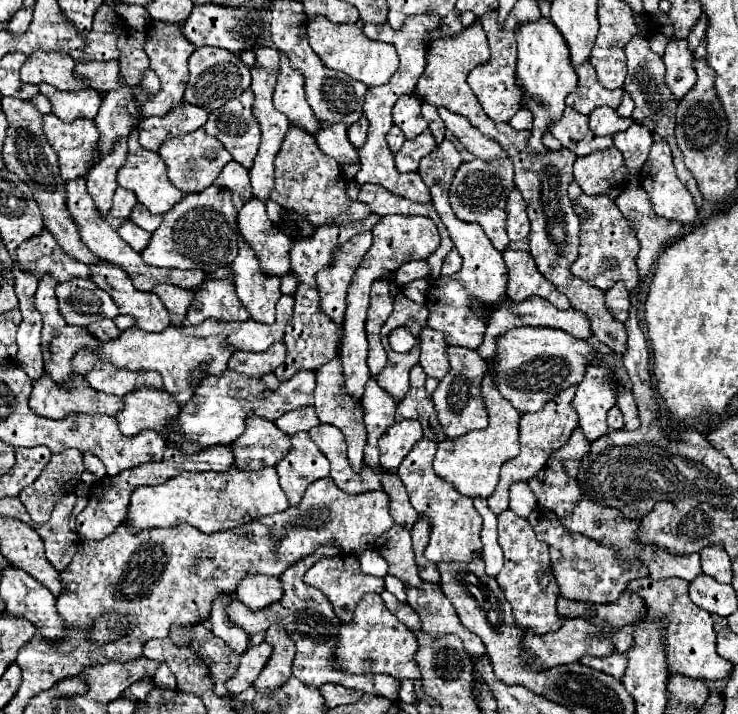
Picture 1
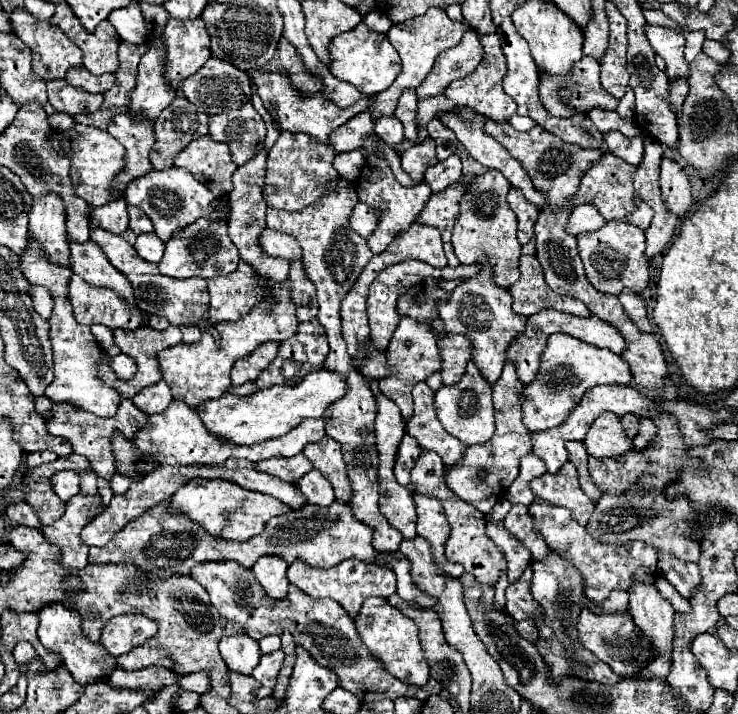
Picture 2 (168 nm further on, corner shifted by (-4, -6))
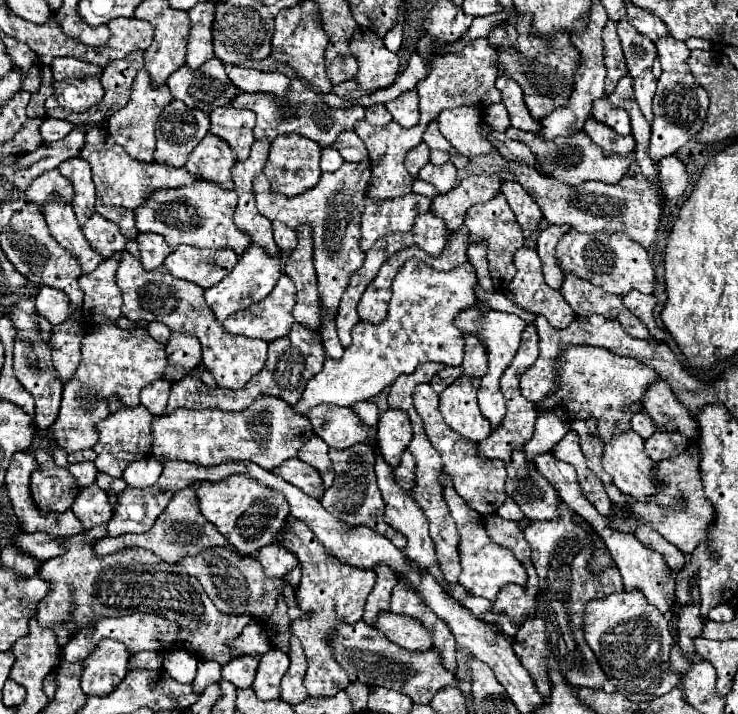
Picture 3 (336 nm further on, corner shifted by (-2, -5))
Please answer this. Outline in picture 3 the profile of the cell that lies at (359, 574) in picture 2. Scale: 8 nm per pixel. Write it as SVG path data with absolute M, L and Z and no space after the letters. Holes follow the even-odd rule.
M293 519L291 527L283 539L283 545L297 555L299 567L303 571L301 575L301 583L295 591L297 597L297 605L307 611L313 613L309 619L303 621L293 621L291 623L291 631L293 635L299 637L303 649L305 649L305 657L307 657L307 673L303 679L303 685L309 693L309 697L321 697L321 695L337 695L341 689L345 689L349 685L349 677L347 673L337 665L337 661L333 659L333 651L329 647L329 635L333 633L333 623L337 619L343 619L347 623L357 623L363 617L363 607L367 601L367 595L371 593L373 585L375 585L375 571L369 569L353 569L349 565L343 565L341 561L337 561L331 553L327 553L327 549L317 541L317 537L313 535L313 531Z

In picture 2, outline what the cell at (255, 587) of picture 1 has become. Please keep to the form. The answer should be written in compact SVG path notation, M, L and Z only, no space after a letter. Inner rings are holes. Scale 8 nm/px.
M263 556L253 566L255 578L267 590L267 594L275 600L285 598L285 594L287 594L289 580L287 580L285 572L287 572L287 562L283 562L283 558L279 558L279 556Z

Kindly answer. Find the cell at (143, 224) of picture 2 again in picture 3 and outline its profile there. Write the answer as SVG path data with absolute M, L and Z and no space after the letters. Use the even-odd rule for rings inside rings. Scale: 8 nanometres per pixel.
M101 201L95 203L95 211L99 215L107 217L109 221L115 221L121 227L121 233L125 237L137 237L139 235L139 229L135 225L135 213L133 211L129 211L129 209L109 209Z

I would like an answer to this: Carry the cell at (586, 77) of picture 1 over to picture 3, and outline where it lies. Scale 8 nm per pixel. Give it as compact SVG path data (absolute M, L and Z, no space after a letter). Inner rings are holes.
M519 17L519 21L517 21L519 39L513 43L505 37L505 31L501 27L503 25L497 25L491 31L489 41L497 49L511 49L511 51L499 51L499 59L497 59L499 69L509 73L509 77L513 77L523 87L525 105L529 107L529 113L533 115L533 119L541 121L543 117L553 113L553 109L565 107L573 93L575 73L581 65L579 63L581 53L571 45L569 37L565 33L559 33L553 43L545 43L545 41L541 41L541 37L533 37L531 27L529 27L529 17ZM513 51L517 51L517 53L513 53Z

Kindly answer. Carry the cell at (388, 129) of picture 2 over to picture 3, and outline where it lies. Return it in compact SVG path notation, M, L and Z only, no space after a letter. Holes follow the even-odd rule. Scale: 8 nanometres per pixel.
M371 105L365 109L365 119L371 123L371 125L389 125L393 121L393 117L389 117L385 105Z

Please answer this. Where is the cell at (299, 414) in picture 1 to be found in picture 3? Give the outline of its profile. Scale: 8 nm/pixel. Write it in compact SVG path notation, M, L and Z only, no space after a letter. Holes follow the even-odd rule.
M259 397L249 409L239 413L175 409L169 415L155 417L151 433L151 455L161 463L177 459L211 467L225 461L253 461L267 471L297 457L301 445L313 435L309 419L293 413L291 407L277 397Z

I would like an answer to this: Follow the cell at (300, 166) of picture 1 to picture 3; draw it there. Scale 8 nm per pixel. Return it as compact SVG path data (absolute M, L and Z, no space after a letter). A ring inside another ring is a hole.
M287 133L287 135L279 135L275 141L271 141L269 159L267 159L263 173L275 193L295 197L317 185L317 181L321 177L319 159L321 159L321 147L315 141L301 137L297 133Z

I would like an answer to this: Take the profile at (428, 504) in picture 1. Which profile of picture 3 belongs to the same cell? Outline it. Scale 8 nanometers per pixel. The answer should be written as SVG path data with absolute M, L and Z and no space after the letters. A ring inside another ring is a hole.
M441 473L441 485L443 485L443 497L447 501L447 507L451 511L451 517L457 523L457 531L459 531L459 557L461 557L461 575L459 575L459 583L463 587L467 587L467 591L471 595L477 597L487 597L491 601L497 599L497 593L503 585L507 583L519 583L525 585L527 581L527 573L523 569L523 565L515 559L515 555L493 543L483 527L483 517L479 513L475 513L473 509L469 509L469 505L465 505L463 497L453 489L453 481L447 473Z

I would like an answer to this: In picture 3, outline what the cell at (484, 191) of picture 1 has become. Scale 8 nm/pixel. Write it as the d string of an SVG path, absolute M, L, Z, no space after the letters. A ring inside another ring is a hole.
M499 191L491 201L485 201L481 205L473 205L467 209L465 215L465 227L469 229L469 245L473 243L485 243L487 247L487 261L489 261L489 273L495 289L505 289L509 281L513 281L515 265L513 265L513 255L517 249L523 247L523 231L509 209L509 203L505 201L505 195Z

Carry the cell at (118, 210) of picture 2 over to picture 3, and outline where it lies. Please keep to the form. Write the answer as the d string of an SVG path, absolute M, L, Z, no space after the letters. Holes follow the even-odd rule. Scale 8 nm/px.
M93 213L91 219L85 225L81 225L81 231L91 243L91 247L103 257L111 257L117 251L125 249L127 239L119 233L121 229L117 229L117 223L101 217L99 213Z

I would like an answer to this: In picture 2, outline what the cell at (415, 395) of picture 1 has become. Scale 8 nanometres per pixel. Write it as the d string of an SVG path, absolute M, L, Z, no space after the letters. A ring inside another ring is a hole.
M425 382L415 384L413 388L415 414L407 422L407 432L417 440L421 450L437 452L445 466L457 466L465 454L467 444L445 432L445 428L437 420L433 396L435 396L433 390Z

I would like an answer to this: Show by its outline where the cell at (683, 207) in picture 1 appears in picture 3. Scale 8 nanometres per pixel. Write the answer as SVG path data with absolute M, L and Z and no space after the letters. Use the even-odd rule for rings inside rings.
M669 155L659 161L659 181L661 191L667 199L677 199L687 189L687 171L679 157Z

